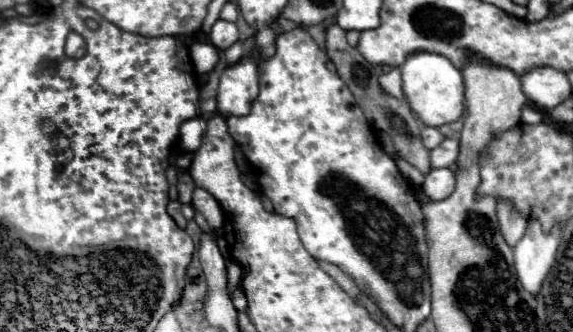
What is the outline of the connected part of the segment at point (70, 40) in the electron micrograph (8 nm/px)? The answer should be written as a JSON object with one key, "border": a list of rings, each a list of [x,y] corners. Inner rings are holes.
{"border":[[[70,33],[67,36],[65,44],[65,54],[70,58],[80,58],[84,56],[86,52],[86,43],[82,36],[77,33]]]}

